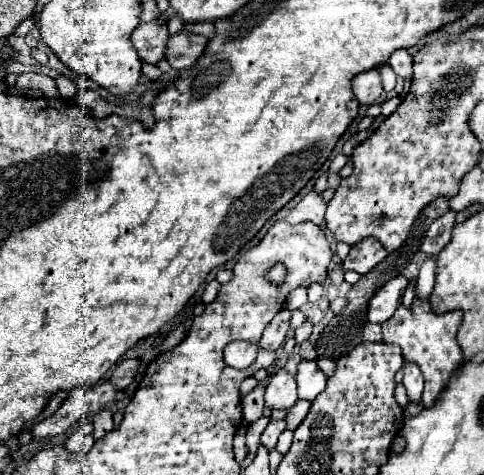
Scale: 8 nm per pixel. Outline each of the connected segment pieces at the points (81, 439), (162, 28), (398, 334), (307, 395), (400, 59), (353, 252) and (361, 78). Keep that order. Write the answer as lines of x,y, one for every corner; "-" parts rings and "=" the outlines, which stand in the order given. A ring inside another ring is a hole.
90,424
78,428
68,440
66,440
66,450
70,450
72,454
84,454
92,448
94,444
94,438
92,438
92,432
90,432
=
152,20
152,22
140,24
132,32
132,46
136,48
136,52
144,64
158,64
164,58
168,36
170,34
166,30
166,22
=
414,300
410,310
400,306
390,320
382,324
384,342
386,344
398,344
402,348
406,362
416,362
422,368
424,374
424,392
422,392
422,406
430,408
436,404
442,390
448,386
454,372
462,366
464,356
460,350
460,344
456,340
456,330
462,322
462,312
452,310
446,314
432,312
428,300
=
304,360
298,364
296,382
298,382
298,398
312,402
324,390
326,374
318,370
316,360
=
396,50
388,64
392,66
392,70
396,72
396,76
400,78
406,78
406,76
412,76
412,56
406,52
406,50
=
368,236
366,240
360,240
358,244
354,244
350,248
342,266
344,266
344,270
354,270
358,274
366,274
378,262
382,262
386,256
388,256
386,248
382,248
382,244
378,244
378,240
=
368,70
368,72
362,72
362,74
354,76
352,78
352,92
354,92
356,100
364,106
370,106
370,104
378,102
380,94
382,94
382,82
380,82
378,72

